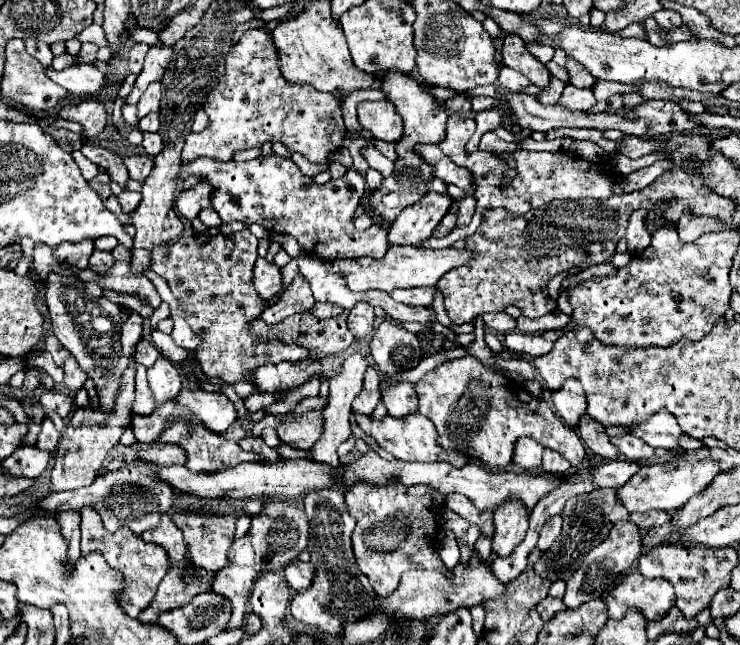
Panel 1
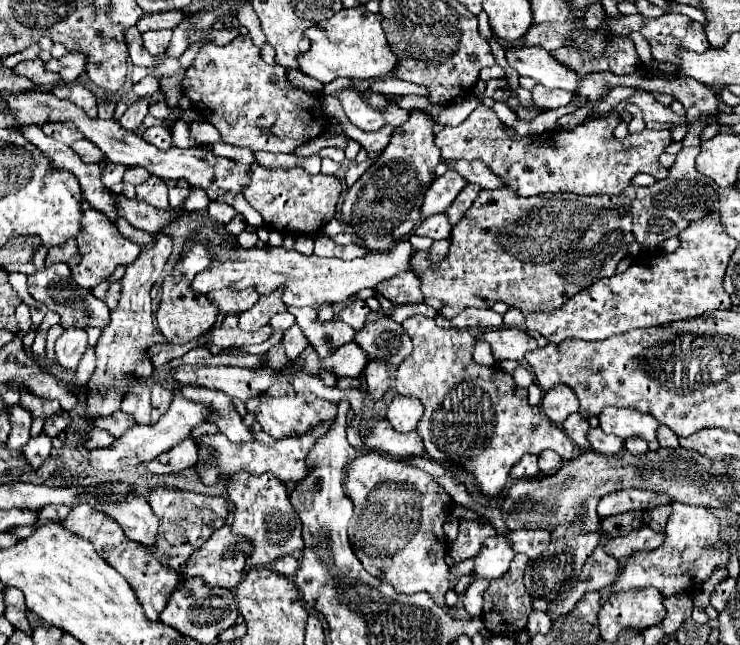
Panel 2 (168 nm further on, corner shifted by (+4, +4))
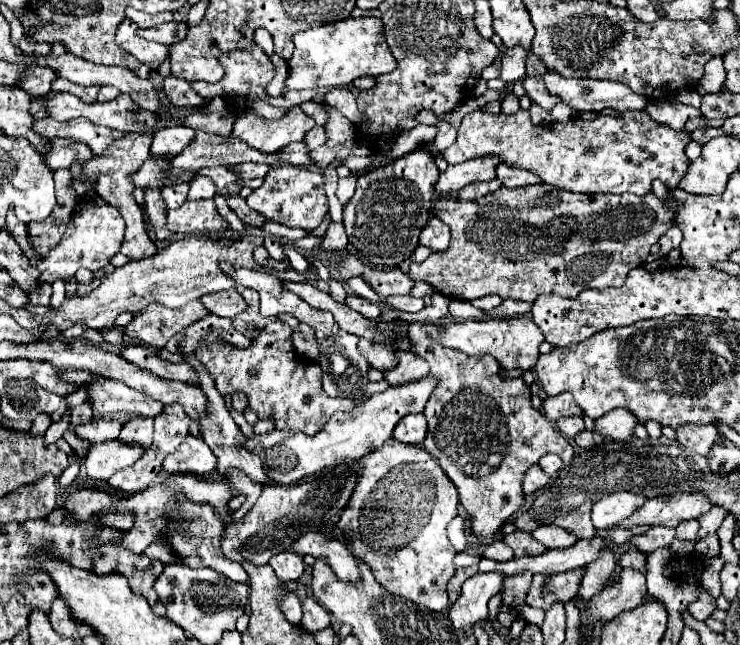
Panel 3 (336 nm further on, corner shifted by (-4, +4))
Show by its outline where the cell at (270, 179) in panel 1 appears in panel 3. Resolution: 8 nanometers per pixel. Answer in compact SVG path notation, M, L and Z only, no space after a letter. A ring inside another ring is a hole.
M274 166L266 176L264 182L258 190L254 190L246 202L248 206L252 206L252 210L264 214L266 218L290 226L290 228L302 228L306 232L314 230L320 220L324 218L324 214L328 212L328 198L324 192L324 178L320 176L320 172L312 172L300 166Z

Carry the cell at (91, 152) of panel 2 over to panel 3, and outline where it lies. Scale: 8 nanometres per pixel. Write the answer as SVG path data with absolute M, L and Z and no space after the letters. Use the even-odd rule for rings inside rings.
M50 140L50 142L52 142L52 154L48 154L46 158L50 170L70 168L72 162L90 162L94 158L92 150L82 142L74 140Z

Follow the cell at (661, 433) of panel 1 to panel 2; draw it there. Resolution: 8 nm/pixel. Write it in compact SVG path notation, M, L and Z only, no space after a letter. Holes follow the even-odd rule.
M604 408L598 420L600 420L600 430L604 434L614 434L622 440L638 436L652 442L656 440L656 430L660 428L660 424L654 418L648 418L648 414L640 414L636 410Z

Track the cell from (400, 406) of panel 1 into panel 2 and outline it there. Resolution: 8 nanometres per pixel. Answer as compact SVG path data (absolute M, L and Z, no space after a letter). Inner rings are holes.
M396 396L388 406L388 422L398 432L412 432L416 430L416 424L420 422L424 410L416 398L404 398Z

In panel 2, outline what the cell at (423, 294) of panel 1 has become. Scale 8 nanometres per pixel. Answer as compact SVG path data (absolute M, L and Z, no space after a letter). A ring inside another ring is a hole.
M402 272L402 274L396 274L396 278L380 282L378 292L394 306L414 304L424 300L424 296L420 294L420 280L412 272Z

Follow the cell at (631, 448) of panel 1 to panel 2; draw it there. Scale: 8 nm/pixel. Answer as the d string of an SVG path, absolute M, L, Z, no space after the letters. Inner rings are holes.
M590 428L588 440L590 440L592 450L596 450L600 454L606 454L606 456L614 456L614 454L622 452L622 448L624 448L624 440L618 440L616 436L606 436L598 428Z

